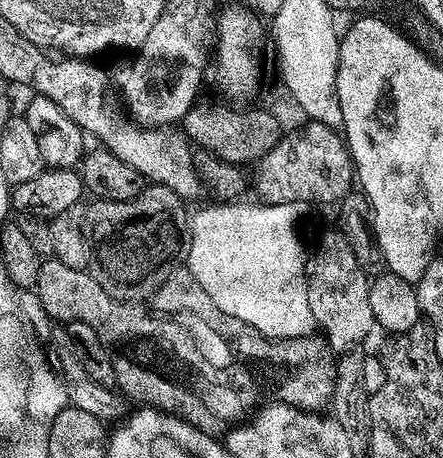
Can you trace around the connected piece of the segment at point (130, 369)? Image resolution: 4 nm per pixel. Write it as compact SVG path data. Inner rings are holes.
M46 259L43 260L40 267L40 279L36 286L37 293L38 301L42 304L42 309L48 316L55 317L59 323L83 321L88 323L88 327L92 327L92 331L96 331L96 339L100 339L104 351L108 351L108 359L112 363L112 371L118 380L117 388L131 402L139 401L137 403L139 406L156 409L160 413L165 413L172 417L179 417L180 420L186 421L192 427L196 427L205 433L225 435L239 423L245 422L255 411L268 405L318 407L314 405L329 406L334 400L334 388L338 378L338 362L335 350L330 348L329 340L325 336L266 337L260 331L256 331L256 327L236 319L232 315L224 315L224 311L220 311L220 307L216 307L216 303L212 303L212 295L208 295L208 291L204 291L204 287L200 287L200 283L196 283L196 279L191 275L189 268L175 268L173 275L145 303L131 303L129 301L112 299L108 295L108 291L104 291L104 287L100 287L100 283L96 283L96 279L87 270L77 269L76 267L64 267L64 263L53 259Z

